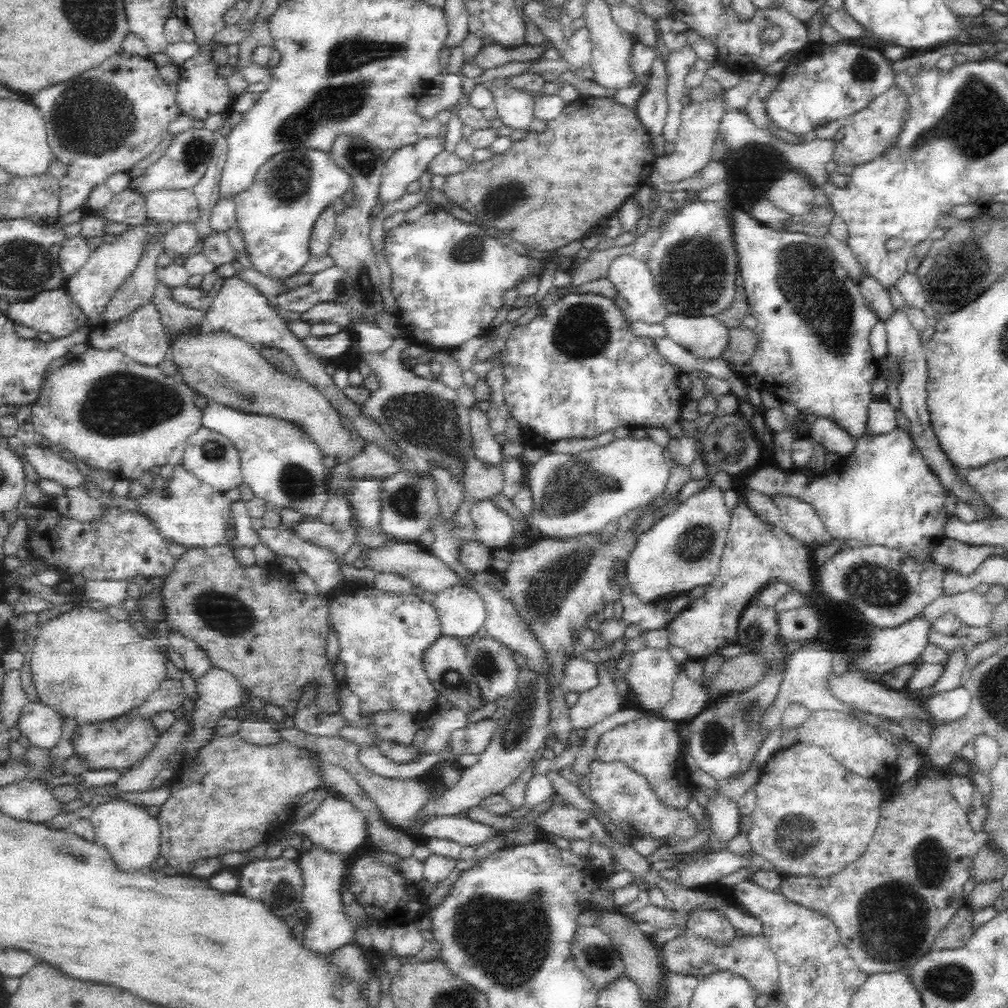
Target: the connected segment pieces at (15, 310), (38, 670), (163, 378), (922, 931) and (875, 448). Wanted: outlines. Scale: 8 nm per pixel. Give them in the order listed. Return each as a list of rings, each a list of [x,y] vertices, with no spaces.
[[[65,288],[42,291],[26,301],[9,303],[4,313],[14,323],[60,338],[79,330],[78,320],[70,311],[70,302]]]
[[[78,604],[40,627],[29,663],[38,700],[52,707],[62,719],[70,718],[77,725],[129,714],[148,700],[162,680],[167,678],[164,657],[156,639],[144,638],[127,622],[114,620],[106,610],[80,608]]]
[[[88,347],[71,362],[66,362],[65,365],[46,376],[44,388],[41,389],[38,400],[30,406],[30,421],[32,421],[35,433],[42,435],[44,440],[48,440],[52,445],[60,446],[61,449],[67,449],[68,452],[70,451],[76,457],[76,460],[84,460],[93,468],[112,471],[115,473],[116,478],[121,479],[127,476],[140,478],[144,470],[151,469],[154,466],[183,462],[183,453],[186,448],[185,442],[188,436],[196,433],[196,430],[202,427],[200,421],[201,410],[194,404],[193,395],[193,390],[187,384],[164,374],[157,366],[146,366],[145,364],[137,363],[118,350],[102,351]]]
[[[921,773],[912,782],[913,790],[902,786],[890,794],[890,800],[886,796],[881,804],[874,838],[858,860],[826,879],[784,876],[778,889],[786,899],[820,912],[834,924],[845,954],[865,973],[900,971],[912,964],[933,947],[936,934],[948,926],[967,904],[963,887],[969,880],[972,859],[981,846],[981,841],[968,820],[968,810],[951,793],[946,778],[932,780]]]
[[[897,426],[890,432],[868,434],[856,442],[854,450],[826,475],[804,480],[799,470],[792,475],[784,475],[775,465],[757,465],[735,476],[757,491],[764,494],[780,491],[809,502],[816,509],[830,538],[840,541],[860,541],[865,545],[882,544],[890,548],[904,549],[918,555],[929,556],[929,546],[942,540],[942,524],[948,518],[946,513],[946,495],[940,483],[926,465],[922,455],[910,437],[910,434]]]

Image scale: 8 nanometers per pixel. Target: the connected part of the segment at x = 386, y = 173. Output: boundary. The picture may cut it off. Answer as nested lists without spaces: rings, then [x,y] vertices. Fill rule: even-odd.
[[[442,131],[396,149],[382,171],[380,202],[387,203],[406,194],[406,184],[420,178],[425,164],[444,151],[445,142],[446,131]]]

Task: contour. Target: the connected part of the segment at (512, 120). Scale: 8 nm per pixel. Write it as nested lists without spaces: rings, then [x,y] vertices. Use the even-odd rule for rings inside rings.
[[[503,79],[490,82],[494,91],[494,106],[502,124],[510,128],[526,130],[534,118],[534,96],[529,92],[512,90],[503,84]]]

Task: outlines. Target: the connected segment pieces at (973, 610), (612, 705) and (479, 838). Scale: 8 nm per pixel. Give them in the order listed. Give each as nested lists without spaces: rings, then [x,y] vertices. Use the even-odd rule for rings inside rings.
[[[970,590],[952,595],[942,594],[930,604],[924,605],[915,616],[932,624],[941,612],[956,611],[962,617],[962,622],[985,626],[991,610],[992,608],[985,606],[981,594]]]
[[[595,662],[594,668],[602,684],[594,690],[580,694],[578,702],[568,708],[569,722],[576,729],[590,728],[625,707],[616,695],[616,687],[605,663]]]
[[[440,816],[432,818],[422,826],[420,838],[435,836],[438,838],[448,838],[464,846],[482,846],[496,836],[502,837],[502,831],[495,829],[489,824],[482,823],[472,817],[462,816]]]

